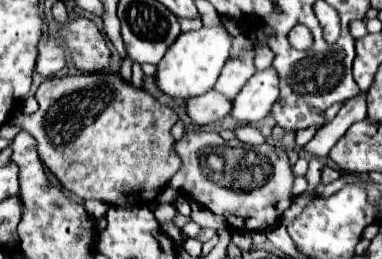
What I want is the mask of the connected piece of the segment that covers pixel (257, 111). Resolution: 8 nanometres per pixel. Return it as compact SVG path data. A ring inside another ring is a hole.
M273 68L253 74L243 90L233 98L233 108L229 116L239 124L251 124L263 120L275 100L279 98L279 78Z

